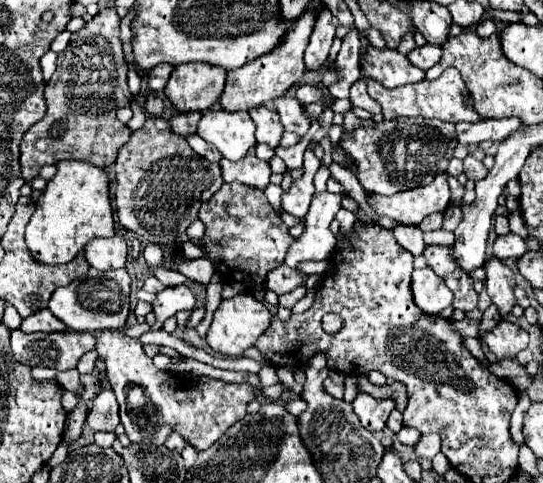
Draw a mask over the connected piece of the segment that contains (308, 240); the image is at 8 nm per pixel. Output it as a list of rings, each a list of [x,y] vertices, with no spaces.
[[[328,191],[314,193],[310,211],[304,217],[304,233],[288,249],[288,255],[284,261],[288,267],[296,269],[300,261],[330,257],[336,245],[336,237],[329,228],[332,219],[340,209],[340,201],[342,201],[342,195],[334,195]]]

